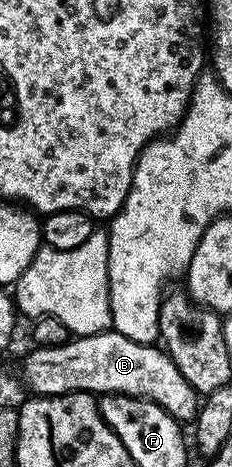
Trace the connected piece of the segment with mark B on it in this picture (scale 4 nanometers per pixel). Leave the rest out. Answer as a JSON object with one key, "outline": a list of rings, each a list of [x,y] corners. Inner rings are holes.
{"outline":[[[107,331],[85,337],[73,336],[60,345],[32,347],[24,357],[24,373],[22,380],[29,394],[37,397],[64,397],[67,393],[90,393],[107,395],[124,393],[128,397],[142,397],[145,401],[155,401],[158,407],[181,423],[191,422],[200,412],[202,397],[193,386],[183,378],[181,371],[175,366],[163,348],[155,344],[143,345],[134,343],[134,339],[126,339],[126,335],[115,331]]]}

